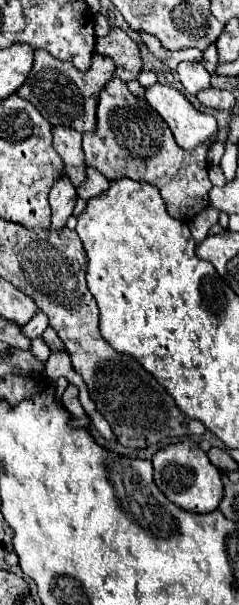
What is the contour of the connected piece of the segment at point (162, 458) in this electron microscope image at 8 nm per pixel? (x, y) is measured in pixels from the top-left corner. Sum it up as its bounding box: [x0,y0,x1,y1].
[152,440,222,512]

